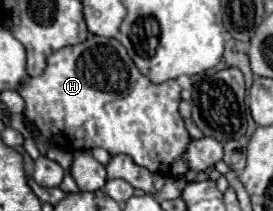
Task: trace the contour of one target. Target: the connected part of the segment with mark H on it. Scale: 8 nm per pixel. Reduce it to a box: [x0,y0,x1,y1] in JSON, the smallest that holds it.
[19,36,191,178]

